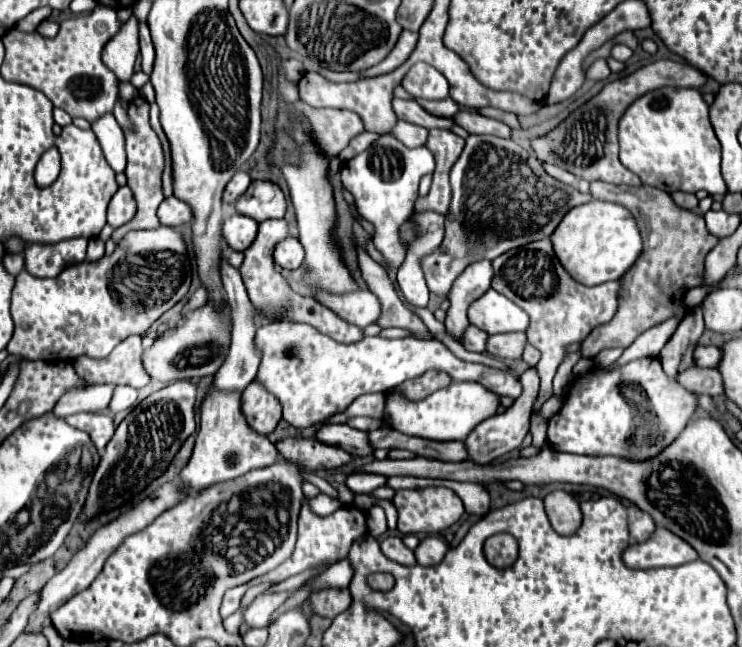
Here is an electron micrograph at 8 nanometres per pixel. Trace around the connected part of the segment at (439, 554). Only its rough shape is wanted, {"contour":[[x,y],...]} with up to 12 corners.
{"contour":[[426,537],[416,547],[420,565],[438,565],[448,545]]}

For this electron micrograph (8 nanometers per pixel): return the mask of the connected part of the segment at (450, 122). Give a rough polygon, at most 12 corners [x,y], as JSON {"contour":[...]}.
{"contour":[[394,99],[398,119],[426,127],[452,129],[454,119],[436,117],[416,101]]}

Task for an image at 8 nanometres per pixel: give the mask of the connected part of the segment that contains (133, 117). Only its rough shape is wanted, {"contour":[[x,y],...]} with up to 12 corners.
{"contour":[[128,105],[134,125],[126,133],[126,177],[138,211],[112,233],[156,229],[164,201],[164,153],[148,121],[150,105]]}

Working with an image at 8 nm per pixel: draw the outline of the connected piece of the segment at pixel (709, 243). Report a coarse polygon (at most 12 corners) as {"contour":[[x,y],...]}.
{"contour":[[592,181],[628,207],[644,237],[620,279],[614,319],[582,355],[628,347],[680,313],[718,243],[666,191]]}

